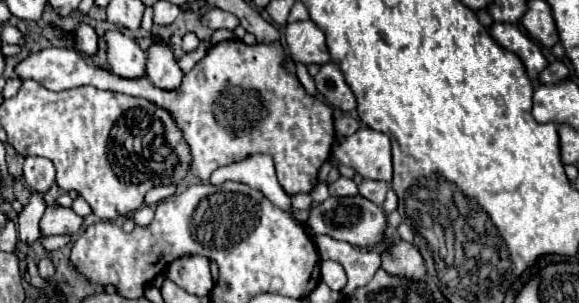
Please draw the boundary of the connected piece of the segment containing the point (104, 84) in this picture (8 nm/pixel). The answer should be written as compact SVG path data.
M230 39L214 45L202 61L184 73L178 91L162 91L146 75L122 79L94 65L76 49L66 47L42 49L30 55L16 67L16 73L20 79L36 79L50 91L94 85L98 89L144 97L172 113L192 149L192 173L202 181L208 181L212 171L222 165L266 153L274 159L282 189L288 195L296 195L310 193L318 183L318 169L330 157L336 133L333 110L322 99L304 93L300 81L282 67L284 59L286 53L280 43L246 45L240 39Z

